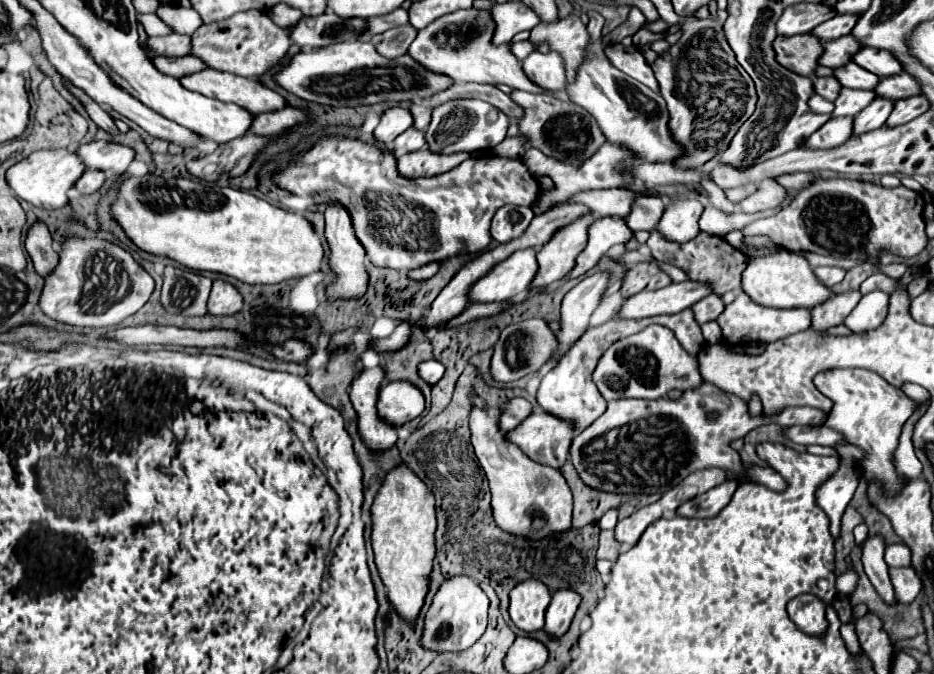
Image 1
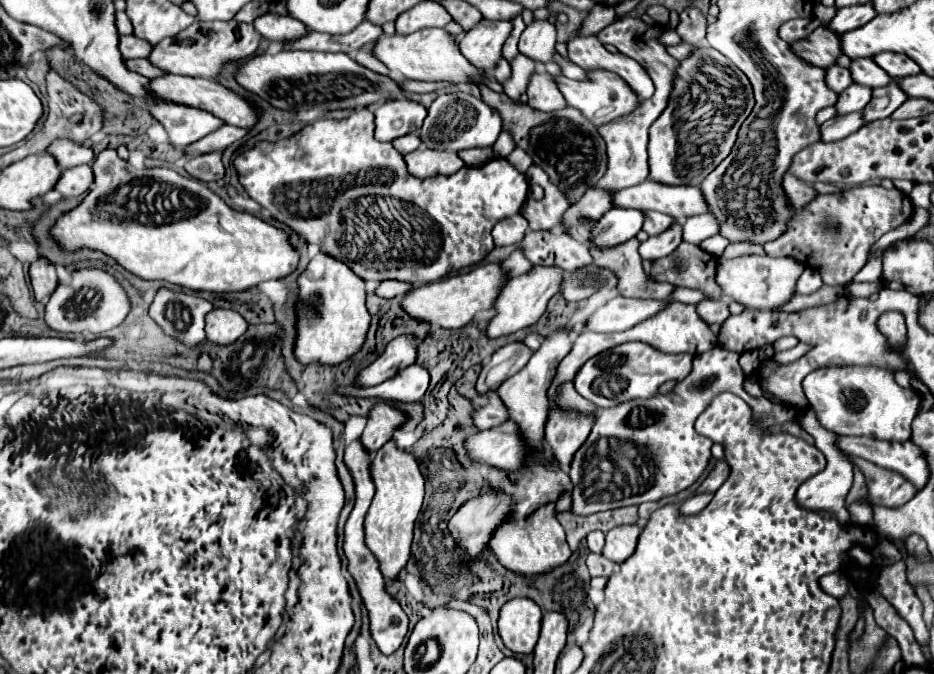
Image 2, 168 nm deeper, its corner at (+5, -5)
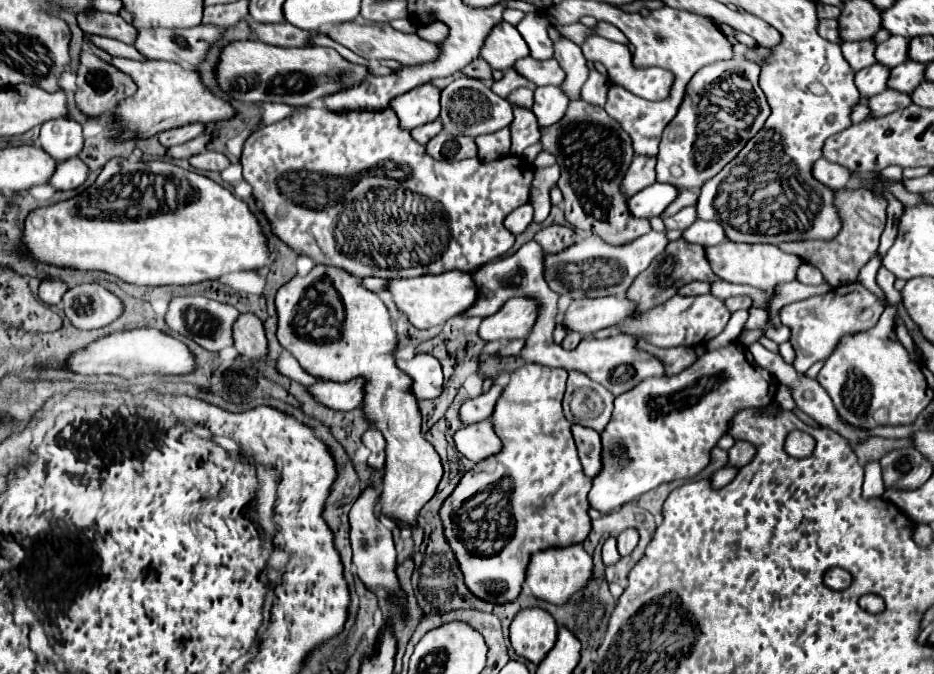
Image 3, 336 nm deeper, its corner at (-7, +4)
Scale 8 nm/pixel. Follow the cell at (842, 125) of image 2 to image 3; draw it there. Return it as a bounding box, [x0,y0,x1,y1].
[868,88,912,118]

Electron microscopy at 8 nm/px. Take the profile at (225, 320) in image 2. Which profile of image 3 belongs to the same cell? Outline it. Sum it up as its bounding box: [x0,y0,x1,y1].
[234,314,268,360]

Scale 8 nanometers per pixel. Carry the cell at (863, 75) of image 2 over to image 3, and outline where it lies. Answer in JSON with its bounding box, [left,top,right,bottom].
[876,36,908,68]

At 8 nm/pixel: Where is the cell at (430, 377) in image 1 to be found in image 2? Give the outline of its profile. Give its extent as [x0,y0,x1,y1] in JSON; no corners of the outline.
[336,363,428,403]

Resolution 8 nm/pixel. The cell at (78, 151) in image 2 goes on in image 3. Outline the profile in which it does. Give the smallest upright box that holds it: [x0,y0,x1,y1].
[40,118,84,162]

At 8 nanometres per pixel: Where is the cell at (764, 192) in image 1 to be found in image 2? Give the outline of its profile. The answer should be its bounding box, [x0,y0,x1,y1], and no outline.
[782,173,816,209]

